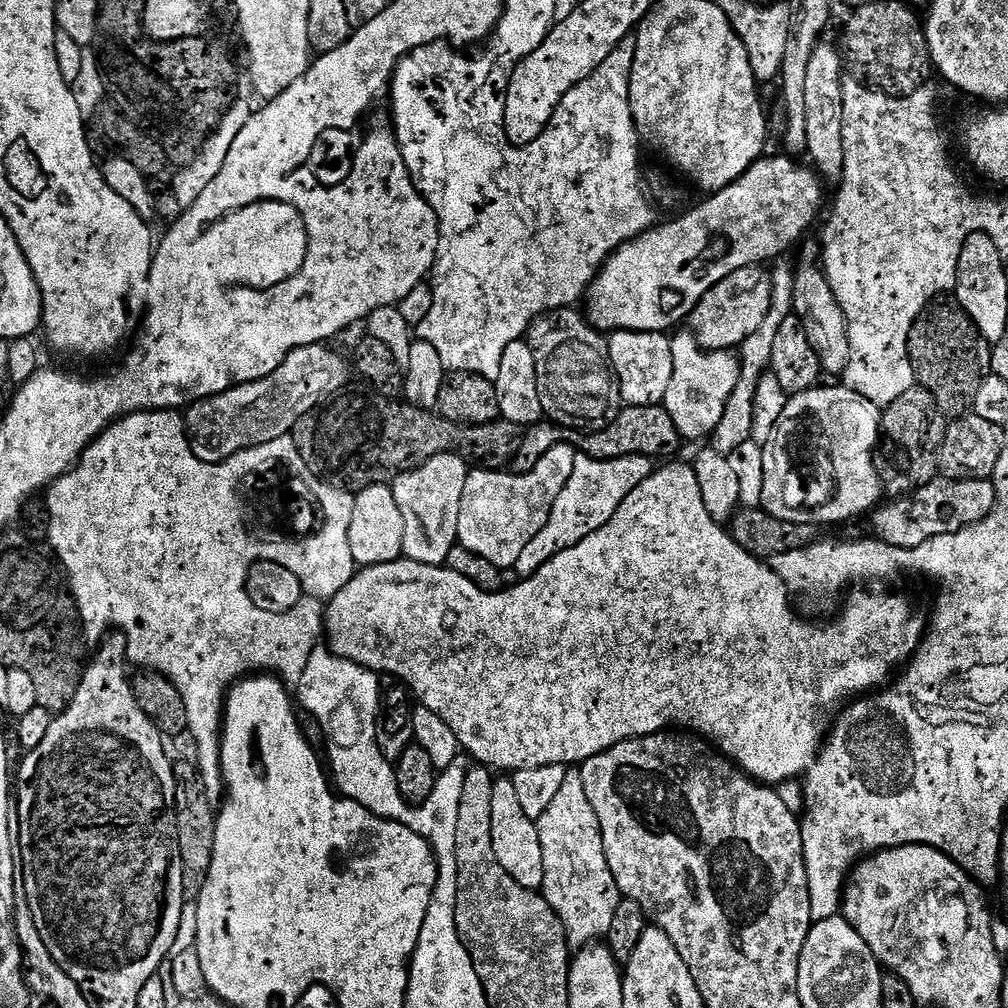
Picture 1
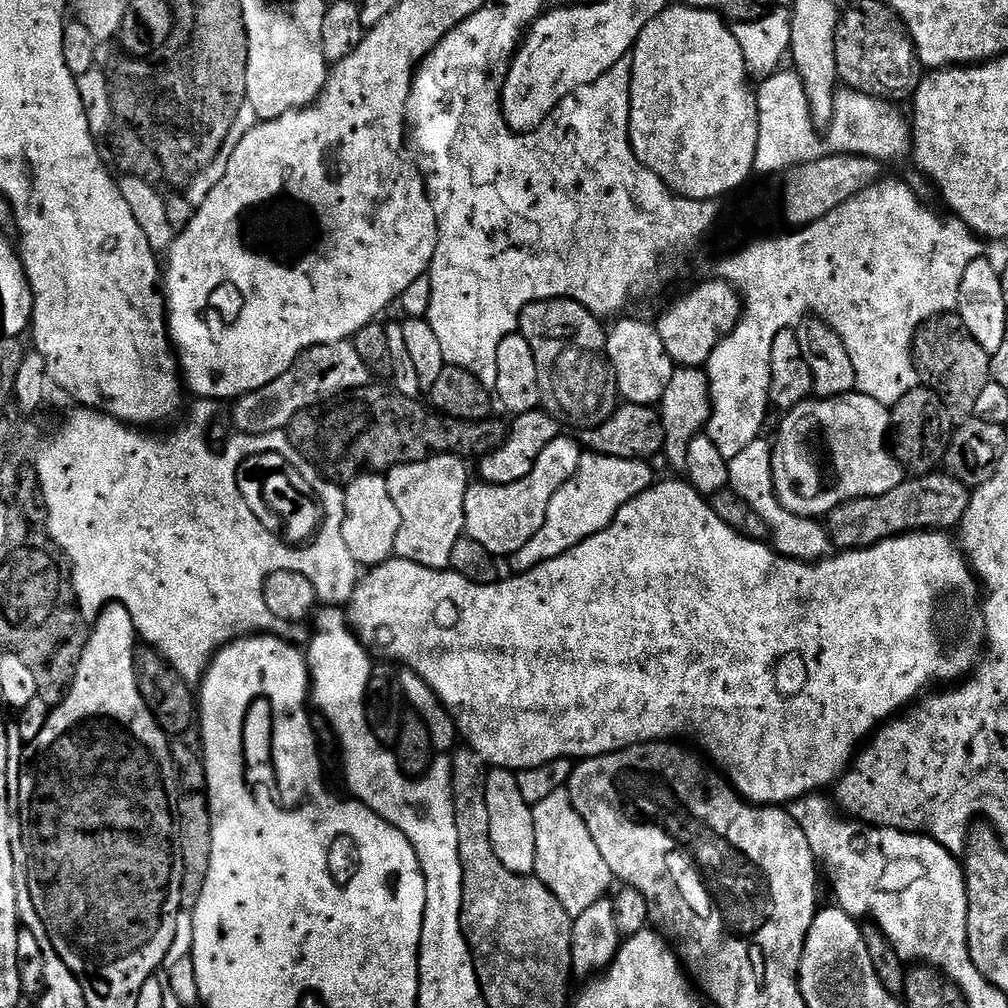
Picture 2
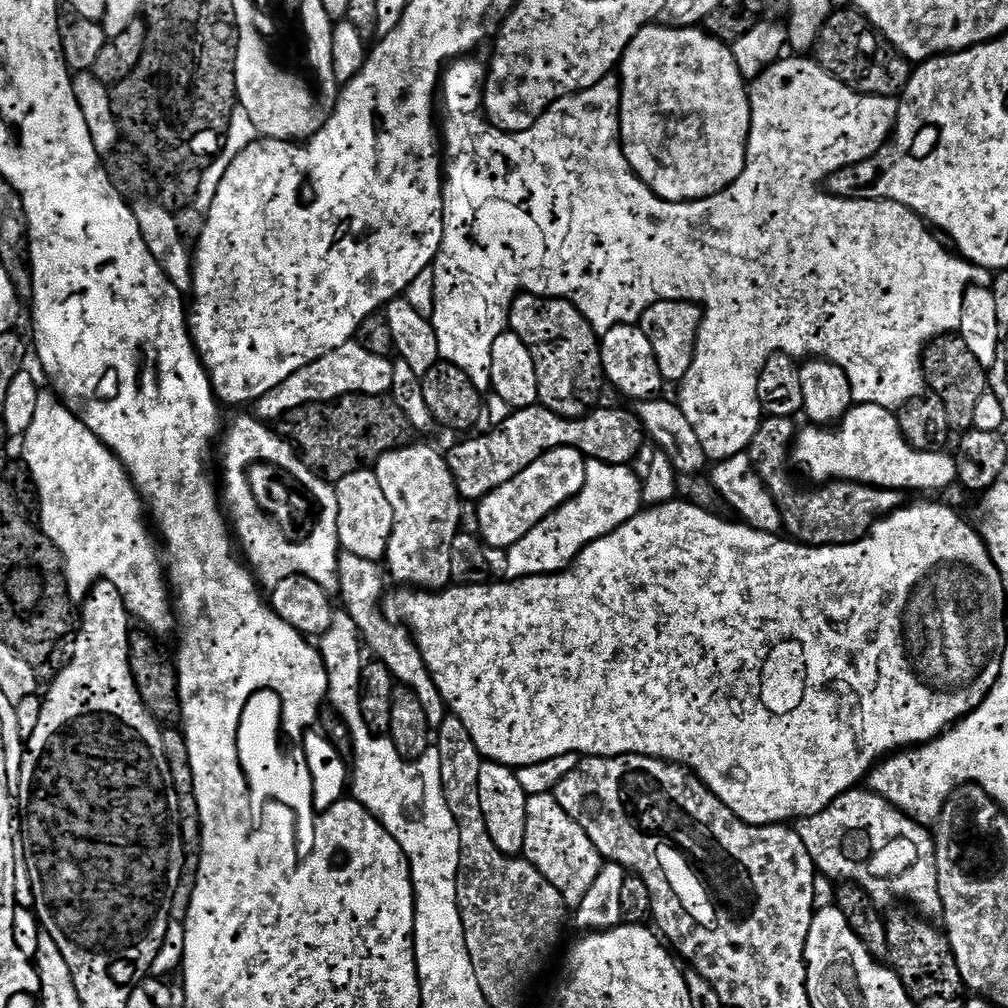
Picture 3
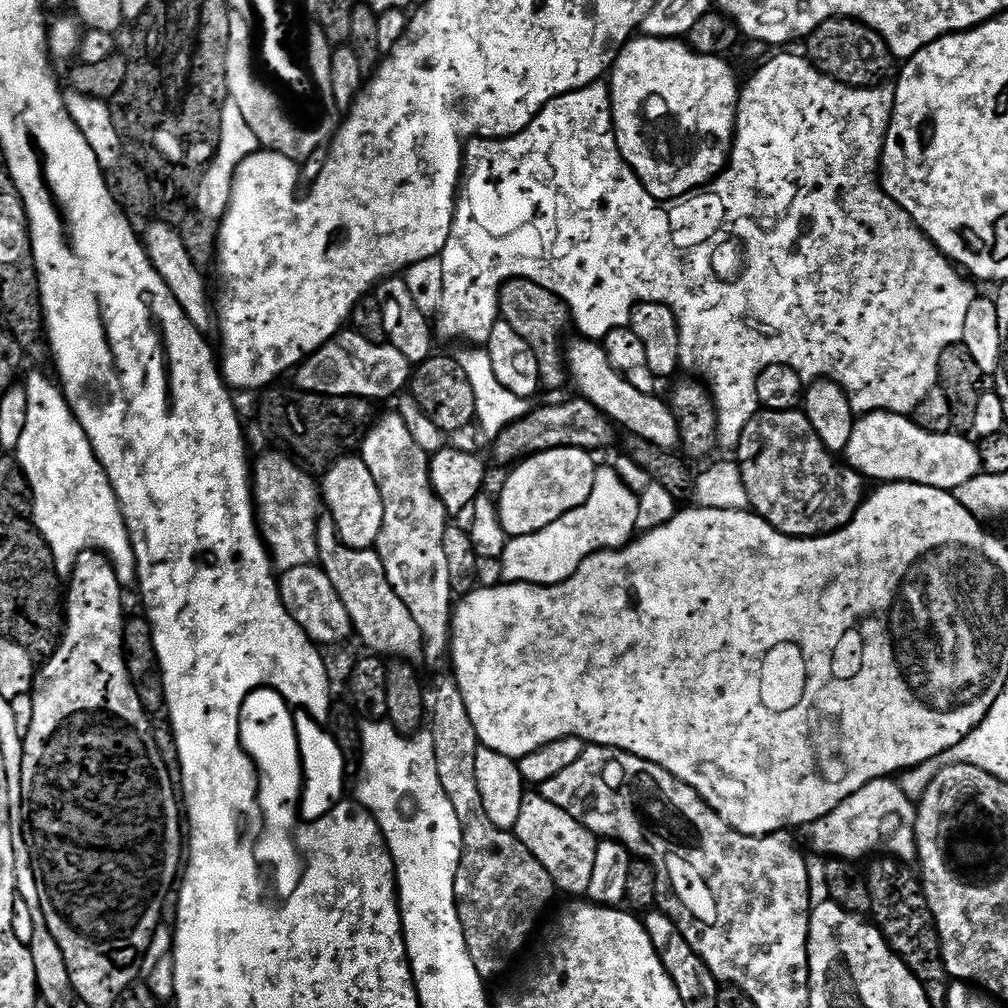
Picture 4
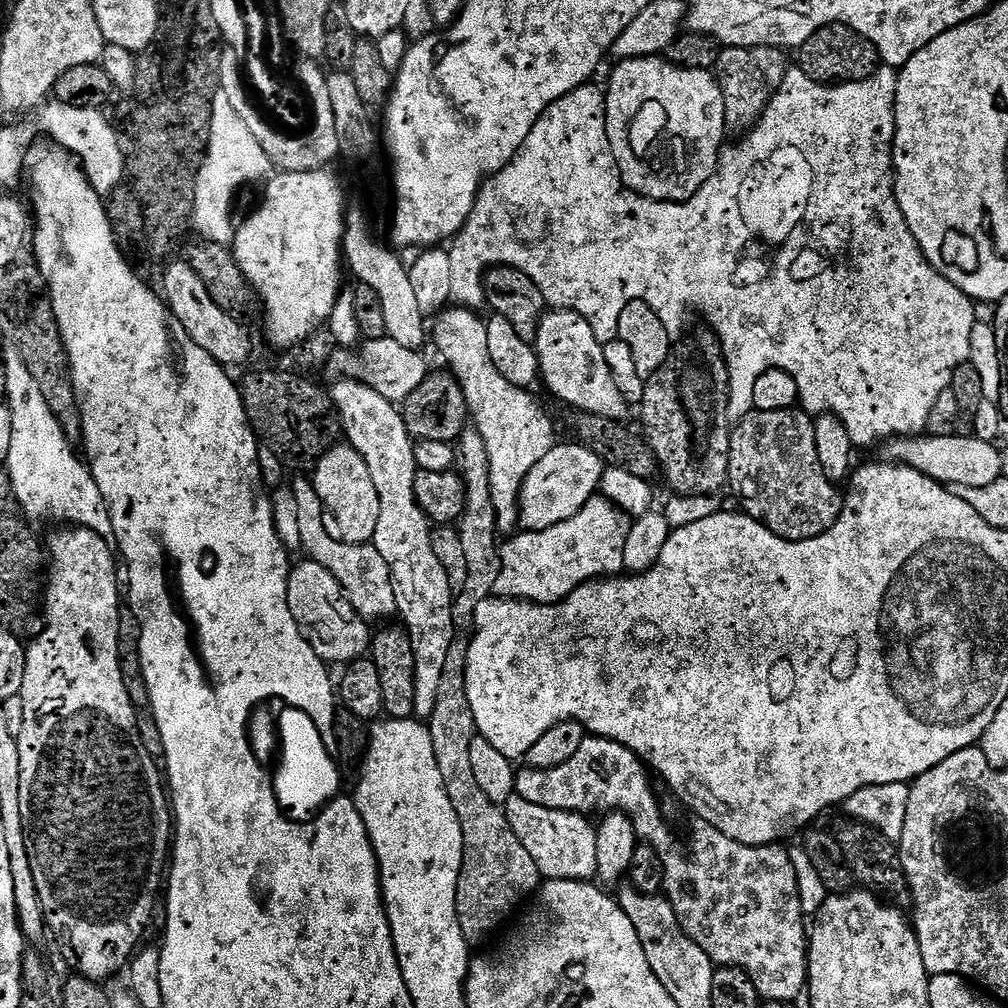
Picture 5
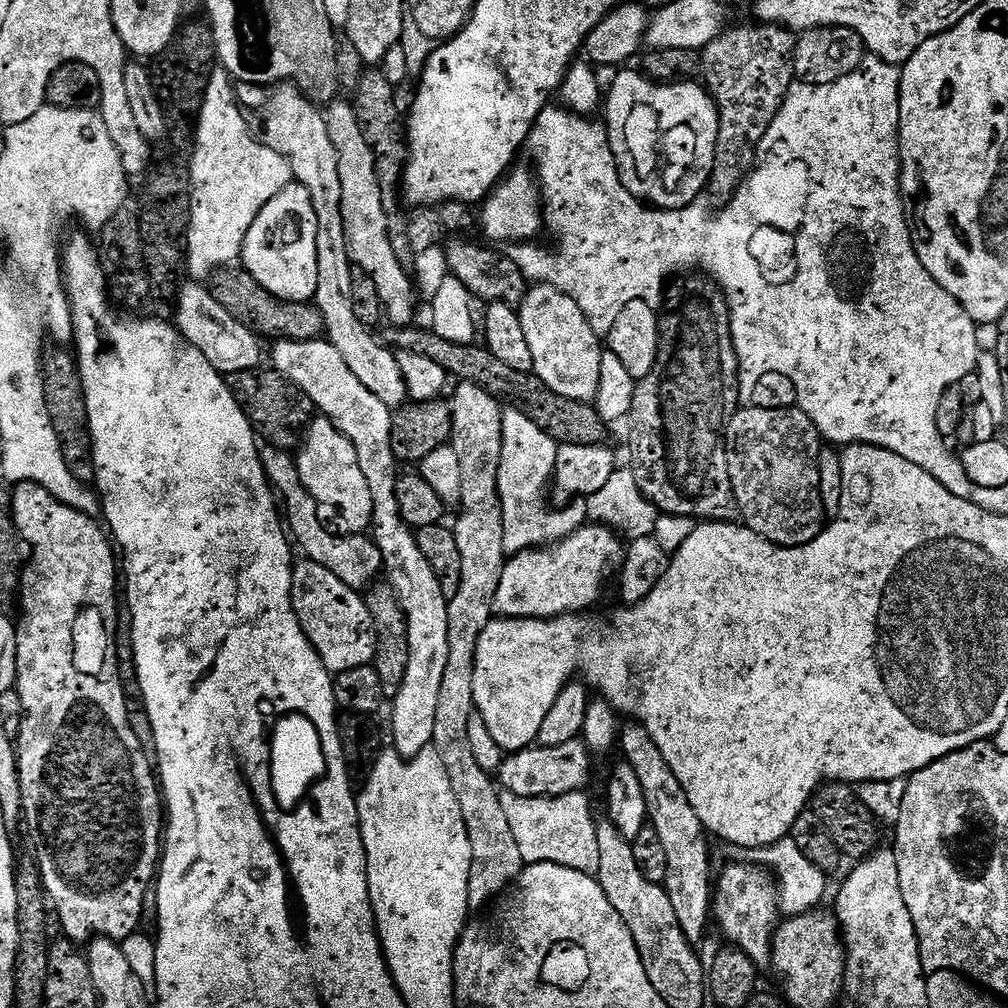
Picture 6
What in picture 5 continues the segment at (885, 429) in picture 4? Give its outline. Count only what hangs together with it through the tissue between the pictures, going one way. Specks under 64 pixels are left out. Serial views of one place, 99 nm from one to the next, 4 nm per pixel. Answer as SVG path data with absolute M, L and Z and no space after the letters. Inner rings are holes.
M917 434L907 438L893 438L883 445L883 459L906 468L913 468L936 480L939 484L970 488L982 488L1000 479L1002 470L1001 449L995 443L980 441L973 434L957 434L938 438L927 434Z

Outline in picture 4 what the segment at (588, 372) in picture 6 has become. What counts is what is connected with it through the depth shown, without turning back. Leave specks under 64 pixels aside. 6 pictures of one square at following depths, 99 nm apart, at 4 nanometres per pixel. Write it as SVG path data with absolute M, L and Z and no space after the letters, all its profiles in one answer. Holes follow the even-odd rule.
M576 338L568 348L566 348L566 368L568 371L571 383L575 384L579 392L577 392L583 399L586 399L595 408L600 411L605 418L614 423L617 427L621 426L628 431L628 434L633 437L641 437L644 441L650 441L659 449L664 451L675 451L680 444L680 425L673 414L671 405L664 399L660 400L659 395L656 394L642 394L640 391L635 390L634 386L630 386L628 382L620 377L614 370L612 364L609 362L608 355L606 354L603 345L597 341L591 341L587 338Z

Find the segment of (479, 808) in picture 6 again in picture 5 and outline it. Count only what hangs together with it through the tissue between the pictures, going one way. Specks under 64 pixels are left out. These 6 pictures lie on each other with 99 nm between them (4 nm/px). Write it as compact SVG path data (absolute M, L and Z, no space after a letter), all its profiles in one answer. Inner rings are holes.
M472 426L465 428L459 440L455 441L455 467L466 490L464 512L458 521L458 531L462 538L462 550L466 554L466 582L460 592L455 593L452 602L452 617L456 627L456 636L450 646L450 654L446 654L446 667L442 670L442 682L438 685L438 702L431 717L426 720L430 734L434 738L434 758L438 758L438 770L442 770L442 782L446 782L446 794L450 794L450 802L454 802L451 815L458 818L462 826L464 849L460 856L462 870L458 878L456 891L456 913L458 926L462 926L462 934L468 939L469 945L476 946L487 938L491 932L496 932L504 924L504 919L539 889L542 877L538 866L530 854L526 854L526 846L518 842L514 830L510 826L505 809L486 798L477 779L474 778L473 767L470 766L470 744L478 733L474 722L474 710L470 710L470 698L466 698L466 658L468 657L469 629L473 627L476 611L481 602L493 595L495 579L500 570L500 549L498 547L498 531L494 502L491 501L490 490L490 459L482 434Z

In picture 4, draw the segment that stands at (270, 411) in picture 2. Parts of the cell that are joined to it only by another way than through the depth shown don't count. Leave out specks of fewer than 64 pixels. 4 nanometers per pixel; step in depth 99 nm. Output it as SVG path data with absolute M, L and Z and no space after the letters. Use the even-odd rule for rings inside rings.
M341 331L295 369L295 387L319 396L357 396L369 402L400 396L409 387L413 365L387 342L375 344L356 332Z

